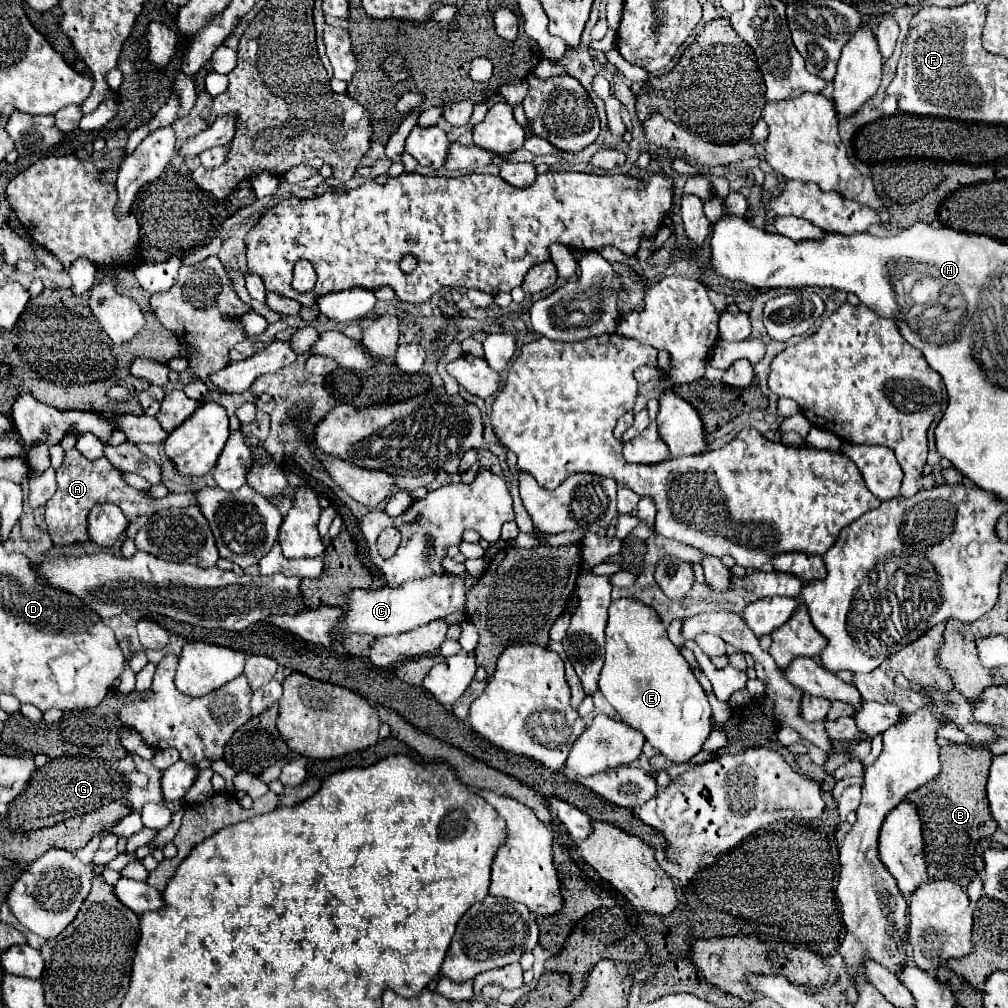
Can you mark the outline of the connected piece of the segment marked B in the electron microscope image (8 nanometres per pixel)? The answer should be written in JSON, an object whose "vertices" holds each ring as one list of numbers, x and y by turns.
{"vertices":[[943,746,939,776,907,796,907,800,917,804,917,812,923,822,927,874,949,880,959,878,961,888,967,888,967,884,977,878,973,862,977,842,997,830,985,792,991,758,993,754,981,746]]}

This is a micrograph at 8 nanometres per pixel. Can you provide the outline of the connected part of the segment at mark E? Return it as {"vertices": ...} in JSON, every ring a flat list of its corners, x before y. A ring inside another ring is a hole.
{"vertices":[[633,598,613,600,607,622,605,664,599,690,619,712,621,720,645,734,645,738,671,762,687,762,701,750,711,734,711,708,679,648,667,638,667,630,651,606]]}

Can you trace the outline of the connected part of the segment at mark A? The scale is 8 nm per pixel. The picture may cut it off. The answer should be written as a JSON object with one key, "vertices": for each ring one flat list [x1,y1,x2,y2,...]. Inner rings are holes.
{"vertices":[[73,448,73,450,65,452,65,460,63,460,61,468,57,470,57,492,47,502,47,510,45,510,45,522,47,522,47,530,49,530,53,544,85,542,87,540,87,514,95,504,101,504,101,502,117,504,125,512,127,520,135,520,137,516,153,514,157,510,169,508,169,506,197,504,193,492,169,494,161,500,151,500,141,490,127,486,121,472,115,470,107,458,99,458,99,460,91,462,77,448]]}

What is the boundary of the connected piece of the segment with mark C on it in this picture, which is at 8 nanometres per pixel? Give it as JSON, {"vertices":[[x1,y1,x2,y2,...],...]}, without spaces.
{"vertices":[[431,574,427,578,409,580,397,588,353,590,347,602,347,618,339,622,339,632,345,634,375,634,389,636,409,632,433,620,443,620,453,612,465,612,465,578,457,574]]}

